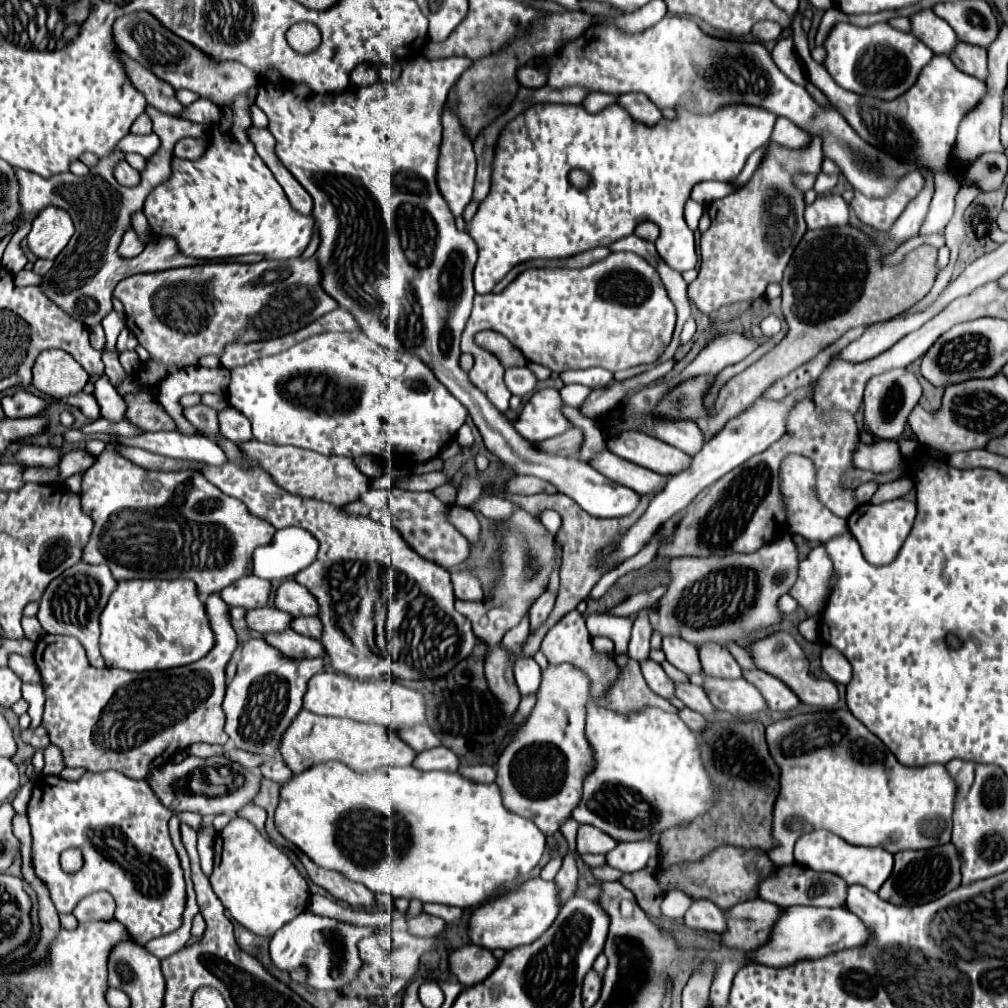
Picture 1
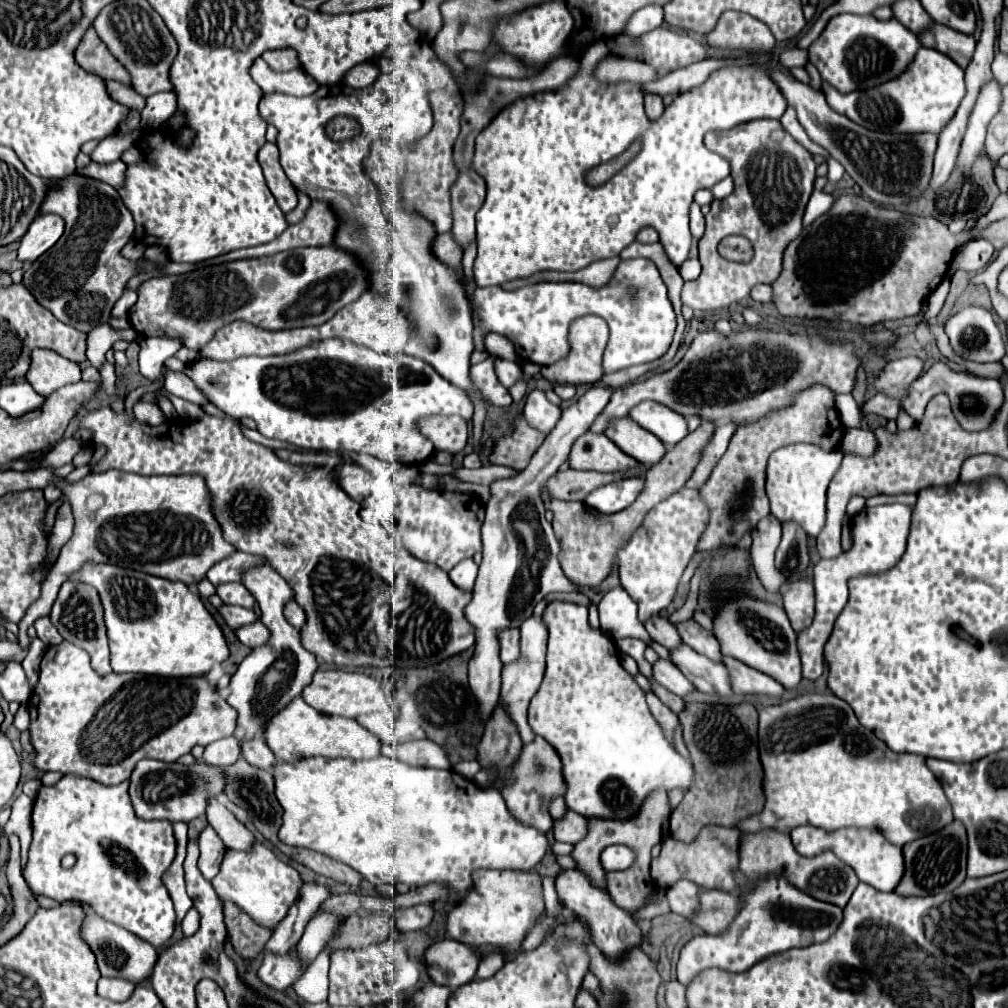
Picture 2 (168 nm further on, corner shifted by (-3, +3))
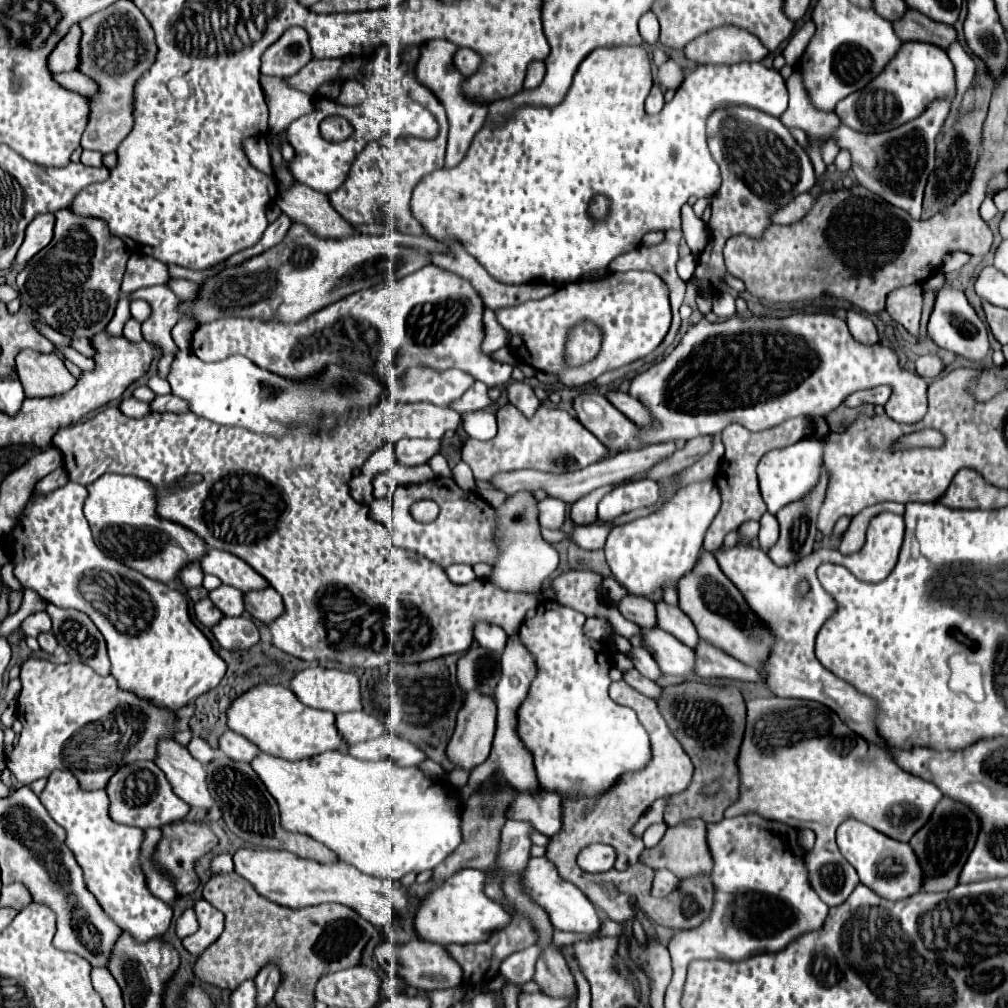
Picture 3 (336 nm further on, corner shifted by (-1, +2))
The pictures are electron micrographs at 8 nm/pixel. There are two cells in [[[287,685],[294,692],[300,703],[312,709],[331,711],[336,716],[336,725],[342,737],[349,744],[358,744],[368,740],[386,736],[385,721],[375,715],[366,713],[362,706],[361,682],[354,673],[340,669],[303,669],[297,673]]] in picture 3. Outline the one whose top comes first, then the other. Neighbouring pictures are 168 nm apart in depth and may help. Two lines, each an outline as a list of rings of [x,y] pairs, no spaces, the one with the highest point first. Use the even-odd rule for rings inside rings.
[[[303,669],[297,673],[287,685],[294,692],[300,703],[312,709],[331,711],[334,715],[363,710],[361,682],[354,673],[340,669]]]
[[[364,710],[340,713],[335,716],[338,731],[349,744],[374,740],[388,733],[384,720]]]

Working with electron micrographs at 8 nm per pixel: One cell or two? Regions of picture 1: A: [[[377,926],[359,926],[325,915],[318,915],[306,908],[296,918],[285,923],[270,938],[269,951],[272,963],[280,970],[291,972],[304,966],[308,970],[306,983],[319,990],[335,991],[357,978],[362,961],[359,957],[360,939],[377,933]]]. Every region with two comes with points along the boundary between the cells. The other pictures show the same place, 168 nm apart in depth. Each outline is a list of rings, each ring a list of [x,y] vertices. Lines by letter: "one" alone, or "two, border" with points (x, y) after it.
A: one

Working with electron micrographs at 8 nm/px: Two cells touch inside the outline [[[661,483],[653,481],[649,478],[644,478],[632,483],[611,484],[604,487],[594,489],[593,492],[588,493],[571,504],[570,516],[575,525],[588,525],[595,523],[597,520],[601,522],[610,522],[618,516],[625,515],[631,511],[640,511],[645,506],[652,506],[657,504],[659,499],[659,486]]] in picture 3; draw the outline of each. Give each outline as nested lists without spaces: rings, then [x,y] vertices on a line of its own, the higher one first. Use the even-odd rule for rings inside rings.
[[[644,478],[632,483],[619,483],[597,505],[597,520],[610,522],[631,511],[657,504],[661,483]]]
[[[611,484],[604,487],[594,489],[571,504],[570,516],[575,525],[588,525],[597,521],[597,505],[598,502],[605,497],[609,491],[615,489],[617,484]]]

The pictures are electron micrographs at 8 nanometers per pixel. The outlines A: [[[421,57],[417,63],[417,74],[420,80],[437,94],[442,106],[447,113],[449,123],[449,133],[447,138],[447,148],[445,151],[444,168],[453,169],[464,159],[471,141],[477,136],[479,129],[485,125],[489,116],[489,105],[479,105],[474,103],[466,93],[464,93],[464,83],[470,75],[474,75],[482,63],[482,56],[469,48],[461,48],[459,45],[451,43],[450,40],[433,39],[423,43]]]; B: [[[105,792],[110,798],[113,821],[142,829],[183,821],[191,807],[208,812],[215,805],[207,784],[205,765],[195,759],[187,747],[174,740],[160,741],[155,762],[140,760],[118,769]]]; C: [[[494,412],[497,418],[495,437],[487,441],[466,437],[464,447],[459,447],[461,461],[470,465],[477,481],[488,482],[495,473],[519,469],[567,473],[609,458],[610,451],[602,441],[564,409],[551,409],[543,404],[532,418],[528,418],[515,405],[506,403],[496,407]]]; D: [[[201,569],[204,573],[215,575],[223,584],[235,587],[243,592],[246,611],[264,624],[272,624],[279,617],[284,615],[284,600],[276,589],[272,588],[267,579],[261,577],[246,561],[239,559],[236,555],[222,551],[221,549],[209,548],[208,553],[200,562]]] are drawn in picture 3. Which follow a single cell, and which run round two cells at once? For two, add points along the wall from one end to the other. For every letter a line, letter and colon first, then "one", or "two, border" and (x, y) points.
A: two, border (461, 48), (454, 56), (454, 63), (462, 73), (468, 76)
B: two, border (155, 761), (169, 780), (171, 789), (190, 807)
C: one
D: two, border (270, 586), (261, 590), (243, 592)

